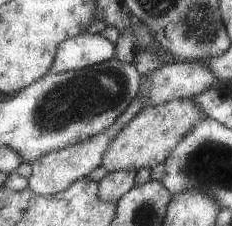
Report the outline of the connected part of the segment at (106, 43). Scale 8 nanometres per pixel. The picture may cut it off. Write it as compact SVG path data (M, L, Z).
M85 32L70 37L60 44L49 72L58 74L69 70L83 69L109 61L116 56L116 46L101 32Z

